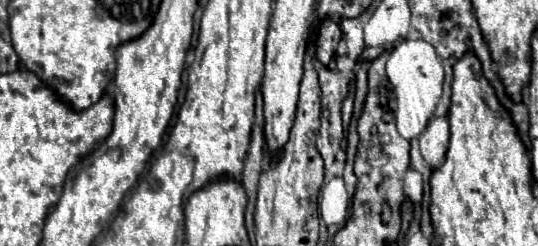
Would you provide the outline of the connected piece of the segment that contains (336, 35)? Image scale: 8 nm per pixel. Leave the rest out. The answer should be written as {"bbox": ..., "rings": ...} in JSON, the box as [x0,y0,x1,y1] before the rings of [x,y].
{"bbox":[315,20,341,66],"rings":[[[323,20],[317,28],[317,40],[315,40],[315,56],[323,66],[329,66],[329,62],[335,56],[337,44],[341,40],[341,28],[335,20]]]}

